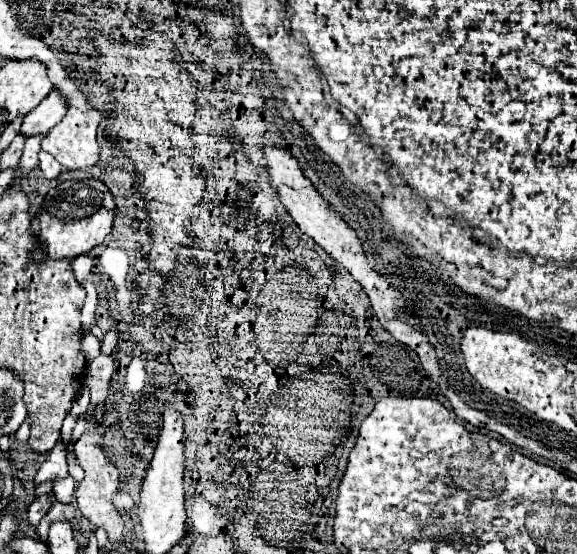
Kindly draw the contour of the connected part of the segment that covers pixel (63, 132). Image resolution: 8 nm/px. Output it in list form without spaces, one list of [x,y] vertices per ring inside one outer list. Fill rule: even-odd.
[[[71,99],[67,101],[67,113],[65,117],[49,131],[43,135],[43,151],[51,153],[65,169],[89,169],[99,161],[99,145],[97,145],[97,127],[101,123],[101,113],[93,109],[91,105],[75,103],[71,105]],[[73,107],[73,109],[71,109]]]

